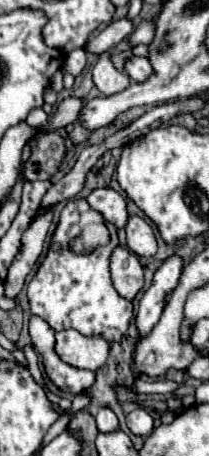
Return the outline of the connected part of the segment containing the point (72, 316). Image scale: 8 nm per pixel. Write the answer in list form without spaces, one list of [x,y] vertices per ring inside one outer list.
[[[71,199],[61,211],[61,219],[53,233],[49,253],[27,287],[29,305],[31,313],[45,319],[55,331],[77,329],[83,335],[103,335],[113,343],[125,335],[129,323],[133,321],[133,303],[123,301],[117,295],[109,273],[111,253],[115,247],[119,247],[117,229],[111,223],[107,225],[111,231],[111,241],[105,247],[95,247],[91,253],[75,253],[71,245],[81,233],[77,219],[81,211],[85,211],[85,205],[81,205],[79,201],[83,199]]]

